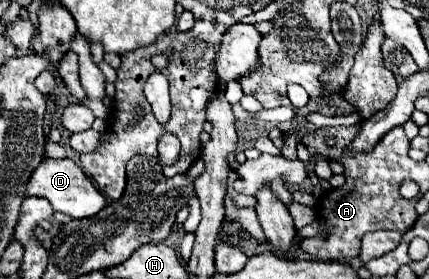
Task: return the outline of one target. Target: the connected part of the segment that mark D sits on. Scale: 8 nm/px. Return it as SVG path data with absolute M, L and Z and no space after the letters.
M46 159L42 161L36 171L32 173L26 193L30 197L46 197L54 211L66 213L72 219L84 219L84 217L94 217L98 211L102 211L108 205L108 199L102 197L102 193L92 185L92 181L84 175L84 171L72 161L72 159Z

